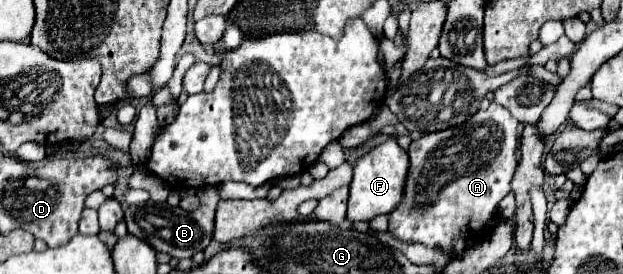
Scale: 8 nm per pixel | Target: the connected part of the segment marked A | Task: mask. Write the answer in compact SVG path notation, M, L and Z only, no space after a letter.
M492 102L488 110L478 110L464 124L464 128L454 126L442 132L424 134L420 140L414 140L408 150L410 172L404 200L390 214L390 234L404 242L420 242L428 248L438 248L446 254L462 254L466 248L474 246L484 230L490 228L498 202L510 192L510 180L518 166L518 146L518 122L496 102Z

